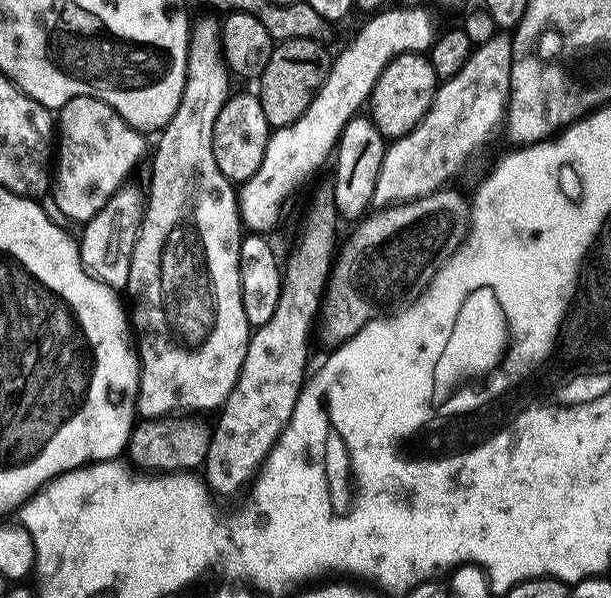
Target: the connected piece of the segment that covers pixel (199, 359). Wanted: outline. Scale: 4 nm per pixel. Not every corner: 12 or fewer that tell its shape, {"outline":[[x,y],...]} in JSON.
{"outline":[[161,129],[124,292],[137,415],[221,409],[252,331],[212,130]]}

